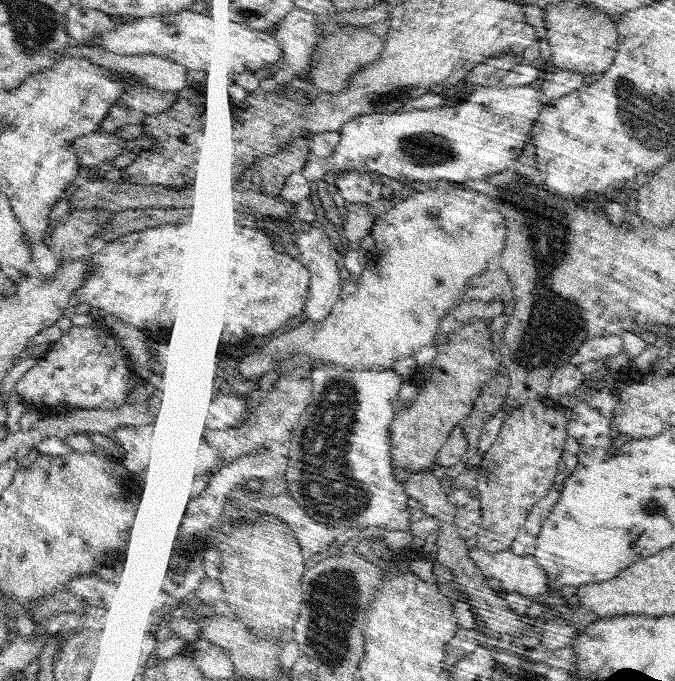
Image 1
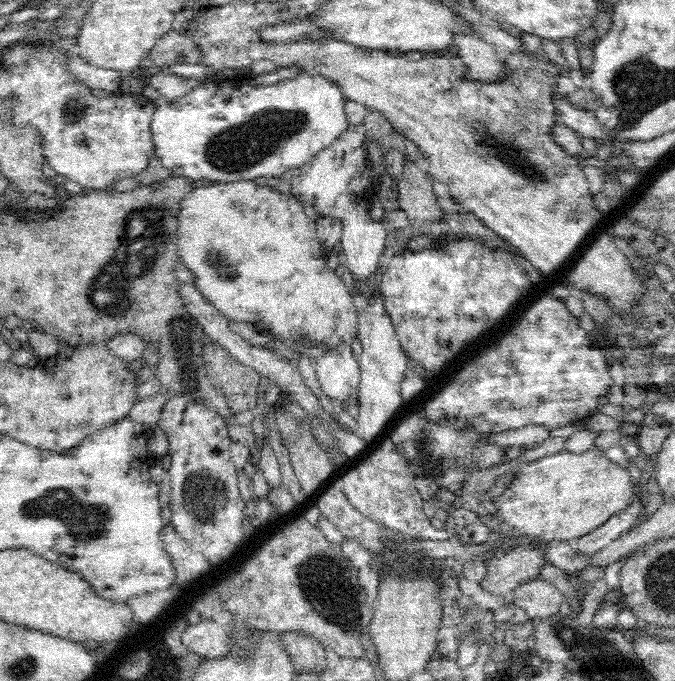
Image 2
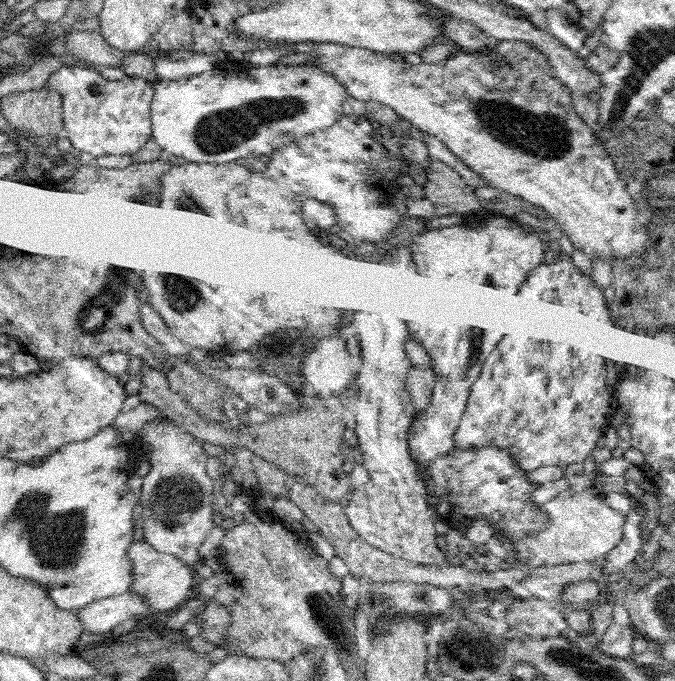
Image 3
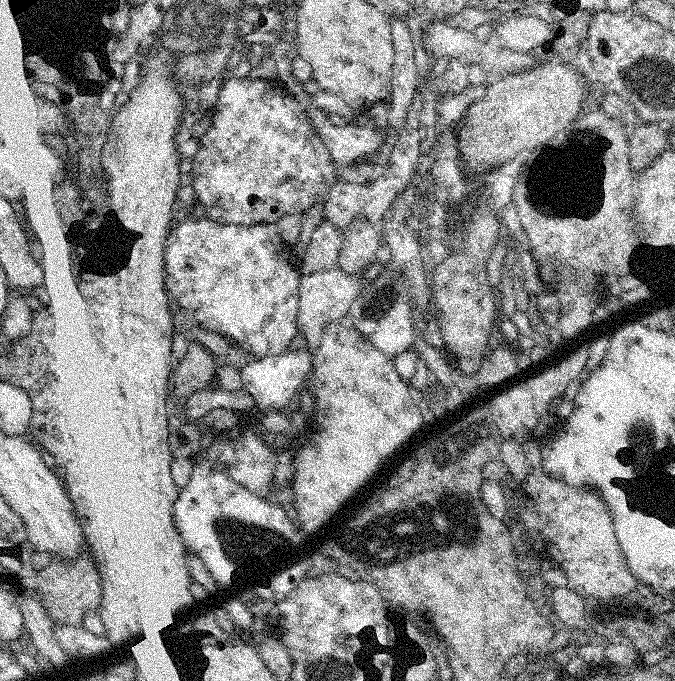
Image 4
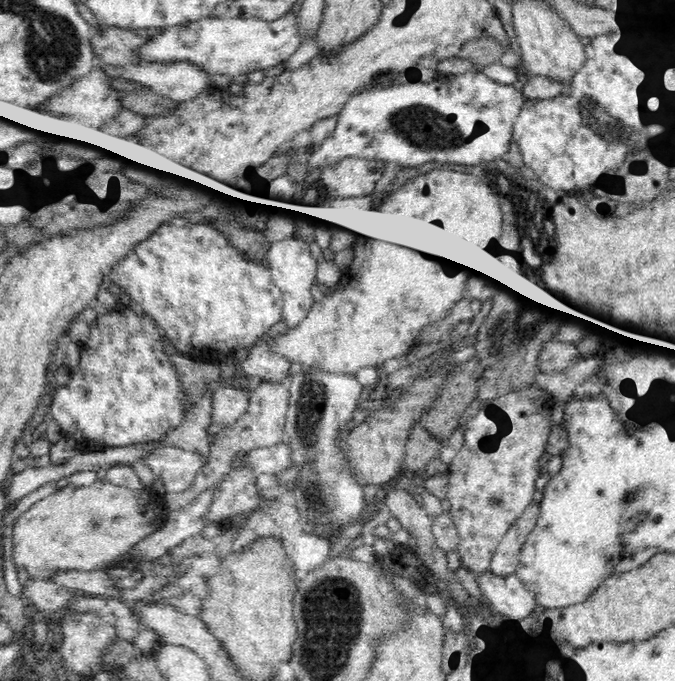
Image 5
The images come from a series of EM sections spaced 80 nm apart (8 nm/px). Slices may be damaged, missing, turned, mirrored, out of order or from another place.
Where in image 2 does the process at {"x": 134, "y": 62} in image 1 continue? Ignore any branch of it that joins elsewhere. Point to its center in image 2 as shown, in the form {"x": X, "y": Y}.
{"x": 472, "y": 49}

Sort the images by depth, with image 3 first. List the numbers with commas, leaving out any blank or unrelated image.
3, 2, 4, 5, 1

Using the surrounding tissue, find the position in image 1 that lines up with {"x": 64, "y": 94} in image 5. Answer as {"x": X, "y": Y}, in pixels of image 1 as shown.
{"x": 48, "y": 81}

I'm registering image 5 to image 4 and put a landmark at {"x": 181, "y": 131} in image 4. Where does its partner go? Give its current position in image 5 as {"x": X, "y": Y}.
{"x": 59, "y": 322}

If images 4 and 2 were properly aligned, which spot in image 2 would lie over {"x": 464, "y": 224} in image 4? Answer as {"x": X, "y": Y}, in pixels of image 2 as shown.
{"x": 342, "y": 488}

